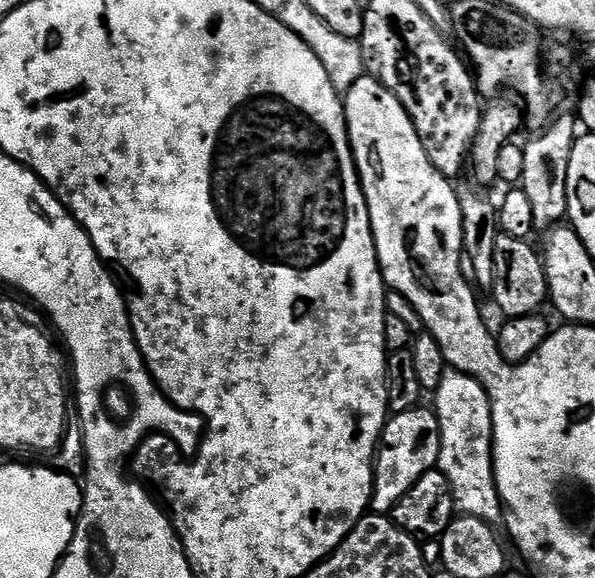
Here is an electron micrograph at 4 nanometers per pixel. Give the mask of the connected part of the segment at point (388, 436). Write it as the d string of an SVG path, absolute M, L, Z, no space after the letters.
M415 408L393 415L382 429L374 467L374 499L370 510L389 515L406 493L430 470L435 469L440 456L441 428L433 409Z

